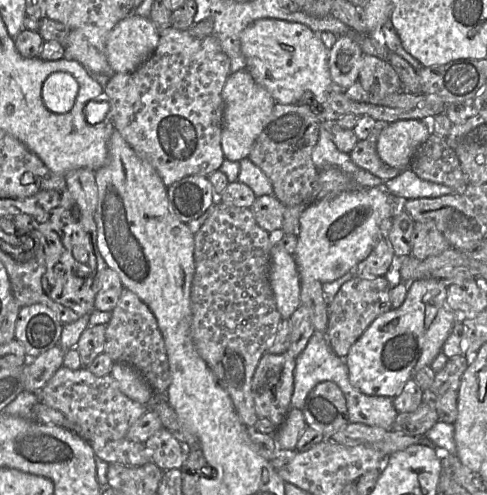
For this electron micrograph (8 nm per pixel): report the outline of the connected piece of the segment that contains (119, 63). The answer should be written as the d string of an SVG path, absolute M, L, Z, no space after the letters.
M131 14L109 33L105 50L113 73L130 73L156 50L160 34L150 18Z

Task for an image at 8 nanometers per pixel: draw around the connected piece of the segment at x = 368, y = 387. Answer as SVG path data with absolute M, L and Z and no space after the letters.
M435 279L410 282L404 303L378 316L344 358L351 385L369 396L394 398L418 370L431 366L457 321L454 312L447 307L446 298L447 286Z

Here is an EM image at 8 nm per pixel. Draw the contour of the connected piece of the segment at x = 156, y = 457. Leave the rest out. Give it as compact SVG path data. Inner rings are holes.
M165 428L156 431L144 444L149 450L151 462L163 471L182 469L188 456L184 445Z

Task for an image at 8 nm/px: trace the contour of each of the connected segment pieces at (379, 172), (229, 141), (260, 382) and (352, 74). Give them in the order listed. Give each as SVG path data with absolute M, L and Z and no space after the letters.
M377 124L367 139L357 142L349 155L357 167L386 182L398 176L401 171L385 164L377 153L377 140L383 126Z
M241 69L228 76L222 91L223 129L221 147L224 157L230 161L240 162L249 156L253 144L266 126L275 100L271 94L259 85L248 72Z
M265 352L255 371L252 394L259 418L269 419L276 427L291 409L296 358L287 352Z
M350 35L337 36L328 53L329 71L334 88L344 91L358 81L363 54L358 43Z

